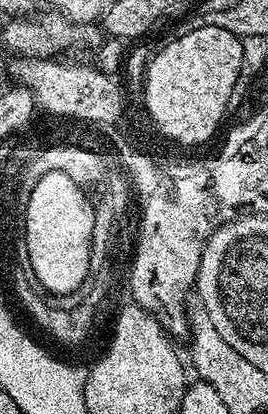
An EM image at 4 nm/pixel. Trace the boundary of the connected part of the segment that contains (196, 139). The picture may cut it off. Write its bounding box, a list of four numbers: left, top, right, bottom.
[143,27,243,147]

